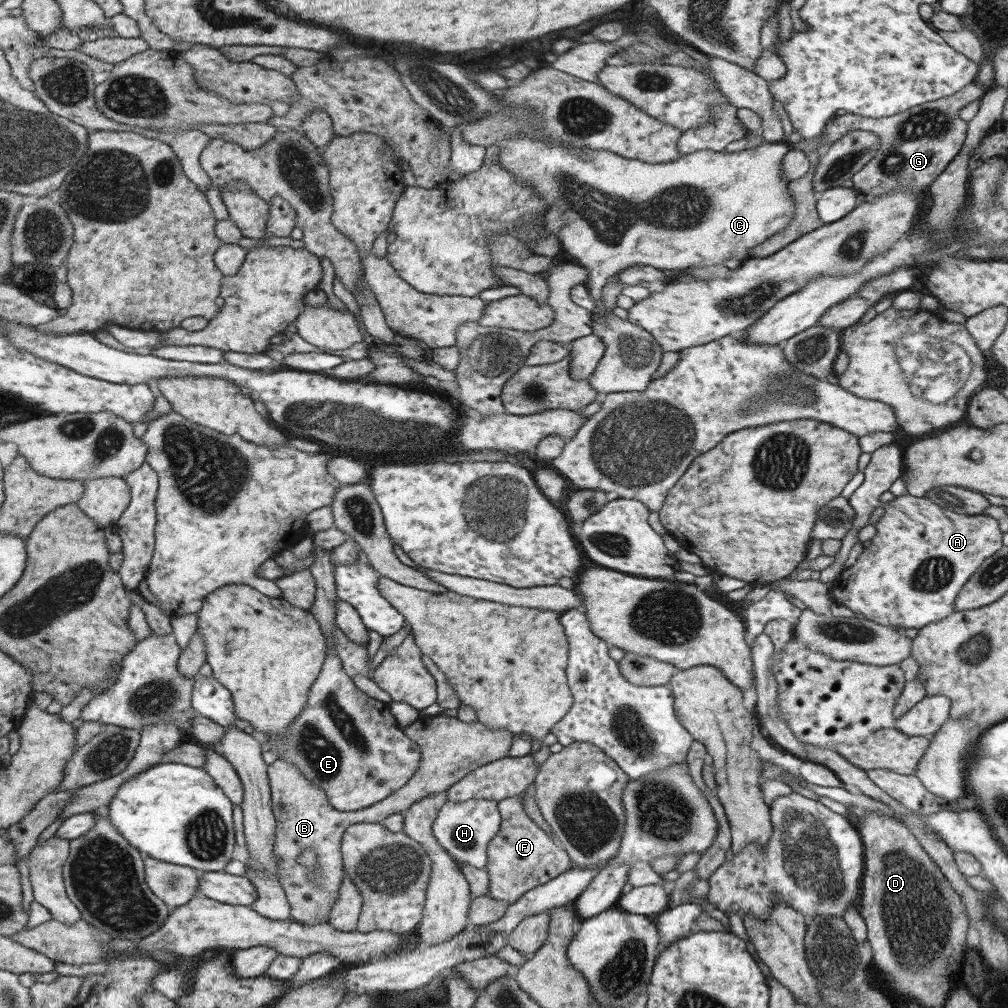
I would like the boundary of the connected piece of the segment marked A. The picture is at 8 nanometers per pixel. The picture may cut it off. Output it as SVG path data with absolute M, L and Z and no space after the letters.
M909 493L894 497L881 504L884 512L879 516L876 535L856 560L833 580L830 596L838 604L881 626L899 625L906 628L923 628L929 623L944 619L954 610L954 600L966 580L976 568L1002 546L998 522L990 516L962 515L937 506L932 500L914 497Z

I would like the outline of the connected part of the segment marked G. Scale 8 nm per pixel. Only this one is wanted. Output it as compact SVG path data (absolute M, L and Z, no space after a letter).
M974 81L951 96L932 100L888 117L867 118L849 113L833 116L824 125L822 138L818 140L814 151L817 148L819 151L826 150L832 142L849 131L869 131L878 136L878 149L873 158L850 178L852 186L867 197L879 196L894 188L908 188L908 192L913 194L925 192L962 147L967 125L961 122L958 113L966 104L979 100L986 92L985 88Z

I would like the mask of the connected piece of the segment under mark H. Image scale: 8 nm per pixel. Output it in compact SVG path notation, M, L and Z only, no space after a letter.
M472 798L462 802L446 801L437 812L431 830L441 848L457 863L483 869L486 865L487 843L496 835L501 816L495 800Z

